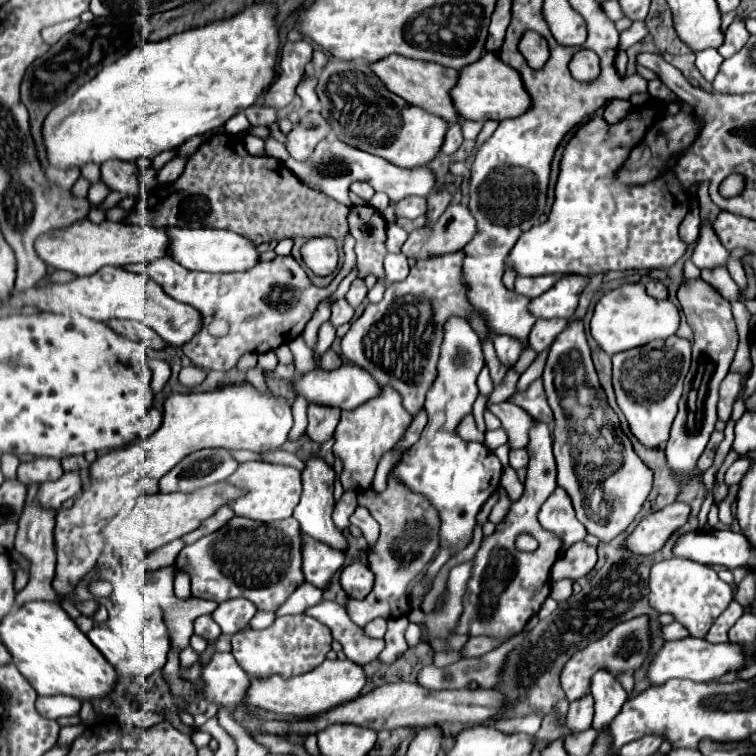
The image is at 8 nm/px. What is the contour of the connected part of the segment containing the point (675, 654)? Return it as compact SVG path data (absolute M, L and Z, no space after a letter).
M680 638L680 640L666 640L664 646L654 654L646 678L650 686L660 686L668 680L682 678L682 680L692 680L692 682L712 682L720 678L722 674L740 668L746 662L746 656L742 652L742 646L738 644L710 644L700 638Z

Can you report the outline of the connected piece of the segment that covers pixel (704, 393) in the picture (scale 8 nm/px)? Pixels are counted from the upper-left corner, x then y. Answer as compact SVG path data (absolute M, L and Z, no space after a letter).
M686 280L678 290L678 300L686 314L688 326L694 332L694 344L692 344L692 366L684 380L684 394L670 430L670 440L666 444L666 458L674 472L686 474L696 466L696 460L704 452L710 434L714 430L718 388L720 382L730 372L730 364L738 348L738 332L732 318L730 302L724 300L708 282Z

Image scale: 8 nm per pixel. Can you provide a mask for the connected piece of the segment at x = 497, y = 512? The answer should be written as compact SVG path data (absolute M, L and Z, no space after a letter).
M500 488L498 494L500 494L500 500L494 504L494 508L492 508L492 512L490 512L490 518L488 518L488 520L494 522L494 524L502 522L502 518L508 514L508 510L510 510L510 506L512 506L512 500L508 498L508 494L506 494L504 488Z

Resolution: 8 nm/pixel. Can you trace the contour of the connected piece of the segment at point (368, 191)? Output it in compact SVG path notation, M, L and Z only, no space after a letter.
M356 182L356 184L352 184L352 186L350 186L350 190L352 190L354 194L358 194L364 202L370 202L370 198L374 196L372 186L368 186L366 182Z

